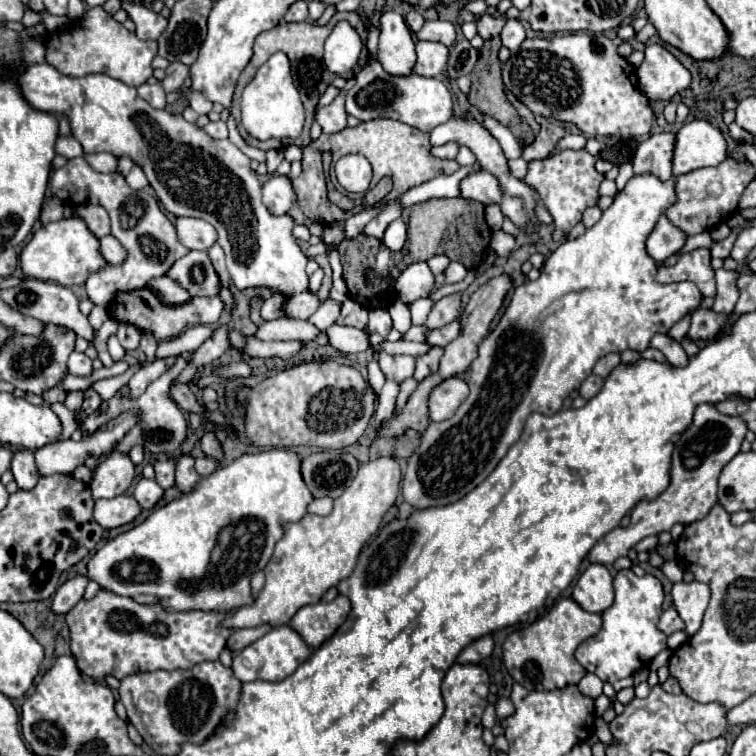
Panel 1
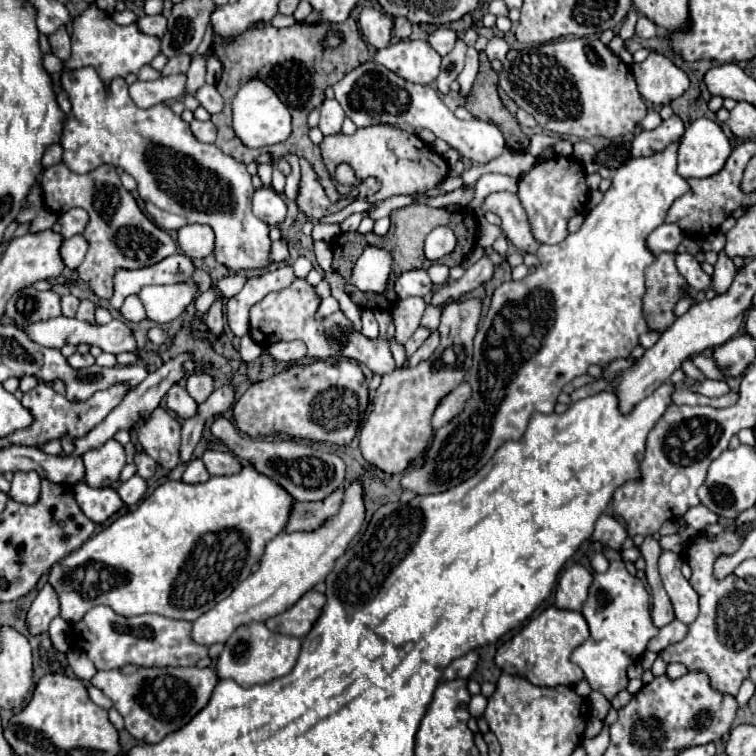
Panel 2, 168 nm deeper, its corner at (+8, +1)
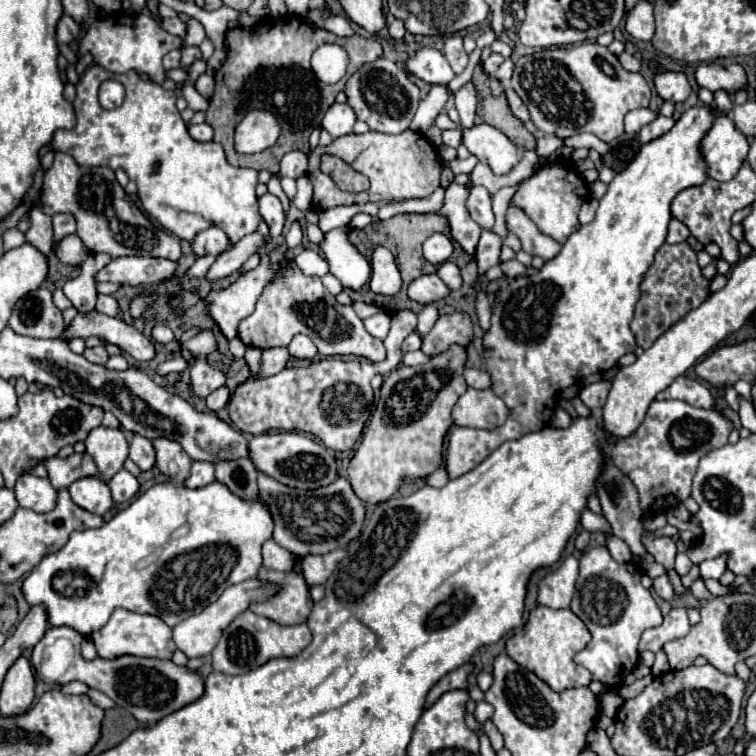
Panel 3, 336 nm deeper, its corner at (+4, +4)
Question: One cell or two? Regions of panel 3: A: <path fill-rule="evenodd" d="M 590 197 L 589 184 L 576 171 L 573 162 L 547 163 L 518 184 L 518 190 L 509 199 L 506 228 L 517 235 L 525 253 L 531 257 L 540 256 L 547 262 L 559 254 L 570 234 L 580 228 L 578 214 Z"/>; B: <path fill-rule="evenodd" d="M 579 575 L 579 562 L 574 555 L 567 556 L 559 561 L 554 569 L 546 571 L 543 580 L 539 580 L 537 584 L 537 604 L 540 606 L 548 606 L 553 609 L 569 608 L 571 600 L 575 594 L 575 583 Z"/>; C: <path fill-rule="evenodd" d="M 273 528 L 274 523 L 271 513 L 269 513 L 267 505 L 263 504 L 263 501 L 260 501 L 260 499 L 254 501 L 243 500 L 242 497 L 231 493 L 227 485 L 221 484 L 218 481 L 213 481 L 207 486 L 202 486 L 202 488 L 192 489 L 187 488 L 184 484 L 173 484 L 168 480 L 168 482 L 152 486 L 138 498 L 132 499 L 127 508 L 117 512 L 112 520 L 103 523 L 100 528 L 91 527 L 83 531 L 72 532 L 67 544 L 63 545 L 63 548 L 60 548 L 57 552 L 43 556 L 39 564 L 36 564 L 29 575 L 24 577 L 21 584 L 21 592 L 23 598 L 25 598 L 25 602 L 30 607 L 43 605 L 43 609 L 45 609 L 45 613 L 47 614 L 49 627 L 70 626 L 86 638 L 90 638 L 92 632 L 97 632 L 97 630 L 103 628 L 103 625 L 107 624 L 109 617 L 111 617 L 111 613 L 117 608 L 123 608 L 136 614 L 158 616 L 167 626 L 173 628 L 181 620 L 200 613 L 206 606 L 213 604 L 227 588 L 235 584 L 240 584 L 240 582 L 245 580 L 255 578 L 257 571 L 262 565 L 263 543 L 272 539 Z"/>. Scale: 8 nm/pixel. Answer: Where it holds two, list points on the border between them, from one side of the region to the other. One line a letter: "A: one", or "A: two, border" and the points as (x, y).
A: two, border (509, 205), (518, 207), (541, 231), (562, 244)
B: one
C: one

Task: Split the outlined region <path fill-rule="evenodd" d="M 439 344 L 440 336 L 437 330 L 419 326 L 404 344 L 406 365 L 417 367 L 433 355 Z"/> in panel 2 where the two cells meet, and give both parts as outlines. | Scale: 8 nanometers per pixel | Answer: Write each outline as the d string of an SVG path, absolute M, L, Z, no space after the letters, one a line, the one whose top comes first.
M419 326L416 331L413 332L413 335L409 337L408 341L404 344L405 358L408 360L412 357L413 353L419 349L419 346L422 345L427 338L430 337L432 329L427 327Z
M432 330L432 333L427 340L419 346L419 349L413 353L412 357L407 360L406 365L411 367L417 367L419 363L426 361L433 355L440 344L440 336L437 330Z

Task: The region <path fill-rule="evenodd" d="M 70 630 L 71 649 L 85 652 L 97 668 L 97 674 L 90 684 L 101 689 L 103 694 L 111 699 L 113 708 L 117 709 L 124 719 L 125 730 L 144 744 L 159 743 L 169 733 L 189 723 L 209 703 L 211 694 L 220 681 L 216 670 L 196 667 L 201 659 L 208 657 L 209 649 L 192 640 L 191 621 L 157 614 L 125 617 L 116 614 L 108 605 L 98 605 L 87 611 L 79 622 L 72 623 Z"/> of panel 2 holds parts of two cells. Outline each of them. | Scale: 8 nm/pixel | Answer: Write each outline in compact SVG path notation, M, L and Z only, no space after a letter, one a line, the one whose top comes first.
M98 605L87 611L86 615L79 622L72 623L70 626L71 635L69 642L72 650L81 650L85 652L89 660L93 662L98 671L108 671L110 669L120 669L126 665L136 665L139 667L169 667L196 666L201 659L208 657L209 649L206 646L200 646L191 638L192 622L163 617L157 614L136 615L125 617L116 614L108 605Z
M126 665L120 669L110 669L108 671L98 671L95 677L91 679L90 684L103 691L111 702L113 708L122 715L125 724L125 730L128 731L134 739L144 742L144 744L159 743L165 739L171 732L179 730L184 724L189 723L195 715L200 713L209 703L211 694L215 689L220 678L216 675L216 670L210 667L139 667L136 665Z

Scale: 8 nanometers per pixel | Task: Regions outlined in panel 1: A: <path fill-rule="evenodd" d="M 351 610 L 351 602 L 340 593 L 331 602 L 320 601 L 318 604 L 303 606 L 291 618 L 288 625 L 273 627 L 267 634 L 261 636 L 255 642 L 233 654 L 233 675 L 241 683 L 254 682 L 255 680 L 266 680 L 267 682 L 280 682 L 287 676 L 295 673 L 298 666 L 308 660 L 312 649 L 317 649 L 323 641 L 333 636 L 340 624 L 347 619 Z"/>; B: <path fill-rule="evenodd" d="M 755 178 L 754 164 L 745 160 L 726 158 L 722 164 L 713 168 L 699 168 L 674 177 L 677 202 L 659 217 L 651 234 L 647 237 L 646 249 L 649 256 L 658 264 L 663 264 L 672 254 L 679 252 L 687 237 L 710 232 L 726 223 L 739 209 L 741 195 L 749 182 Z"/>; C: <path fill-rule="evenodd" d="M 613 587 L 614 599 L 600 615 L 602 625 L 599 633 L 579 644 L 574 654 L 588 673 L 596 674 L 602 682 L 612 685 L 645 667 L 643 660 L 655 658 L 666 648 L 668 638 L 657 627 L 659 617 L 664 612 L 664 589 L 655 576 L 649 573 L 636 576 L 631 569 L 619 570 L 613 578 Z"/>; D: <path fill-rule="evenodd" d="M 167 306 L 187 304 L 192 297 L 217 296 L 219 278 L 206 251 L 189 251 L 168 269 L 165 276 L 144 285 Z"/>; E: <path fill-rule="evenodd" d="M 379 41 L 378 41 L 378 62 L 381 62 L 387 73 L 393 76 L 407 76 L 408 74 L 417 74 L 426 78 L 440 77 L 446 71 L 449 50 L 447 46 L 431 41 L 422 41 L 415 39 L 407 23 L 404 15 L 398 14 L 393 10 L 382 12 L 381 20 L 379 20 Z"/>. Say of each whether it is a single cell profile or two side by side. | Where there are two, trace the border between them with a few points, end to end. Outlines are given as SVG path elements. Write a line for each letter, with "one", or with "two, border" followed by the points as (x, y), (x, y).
A: two, border (288, 624), (300, 637), (311, 649)
B: two, border (663, 215), (675, 225), (687, 236)
C: one
D: two, border (166, 275), (181, 285), (192, 296)
E: two, border (415, 39), (415, 61), (411, 66), (412, 72)

